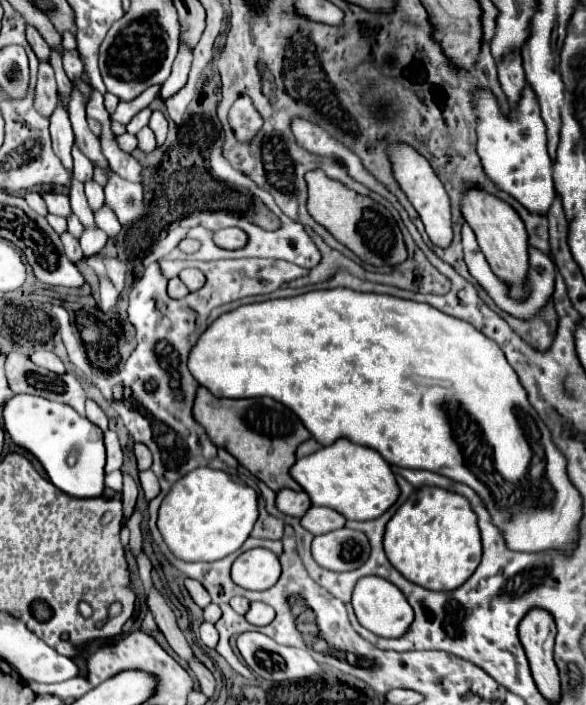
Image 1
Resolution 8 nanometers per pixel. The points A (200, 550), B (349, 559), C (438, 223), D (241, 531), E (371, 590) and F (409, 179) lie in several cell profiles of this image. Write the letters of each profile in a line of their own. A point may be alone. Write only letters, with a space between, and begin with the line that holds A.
A D
B
C F
E

